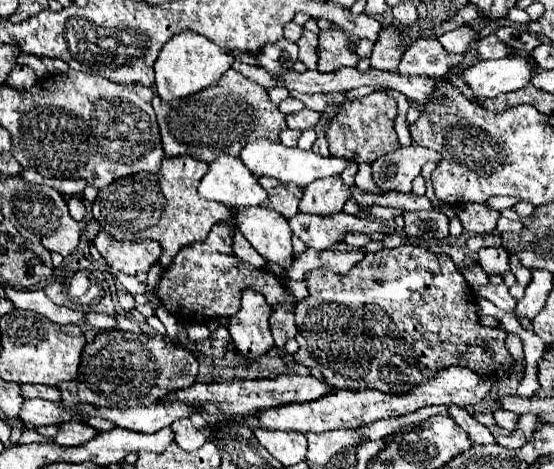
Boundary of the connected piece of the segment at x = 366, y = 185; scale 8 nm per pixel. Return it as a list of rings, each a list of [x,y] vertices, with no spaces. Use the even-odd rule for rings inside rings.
[[[359,166],[359,172],[355,174],[355,184],[357,184],[357,188],[361,188],[361,192],[381,194],[381,190],[377,190],[377,186],[373,186],[371,168],[369,166]]]

